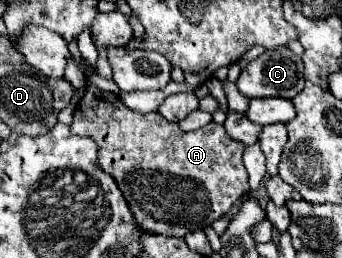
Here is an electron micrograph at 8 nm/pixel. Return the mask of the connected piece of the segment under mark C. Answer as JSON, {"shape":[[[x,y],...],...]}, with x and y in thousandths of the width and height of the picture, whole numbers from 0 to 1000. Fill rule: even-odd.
{"shape":[[[813,182],[801,198],[778,198],[743,236],[719,252],[719,275],[708,267],[690,337],[708,368],[743,384],[743,376],[819,376],[819,384],[860,384],[889,337],[889,252],[883,229],[860,205],[848,205],[836,182]]]}

